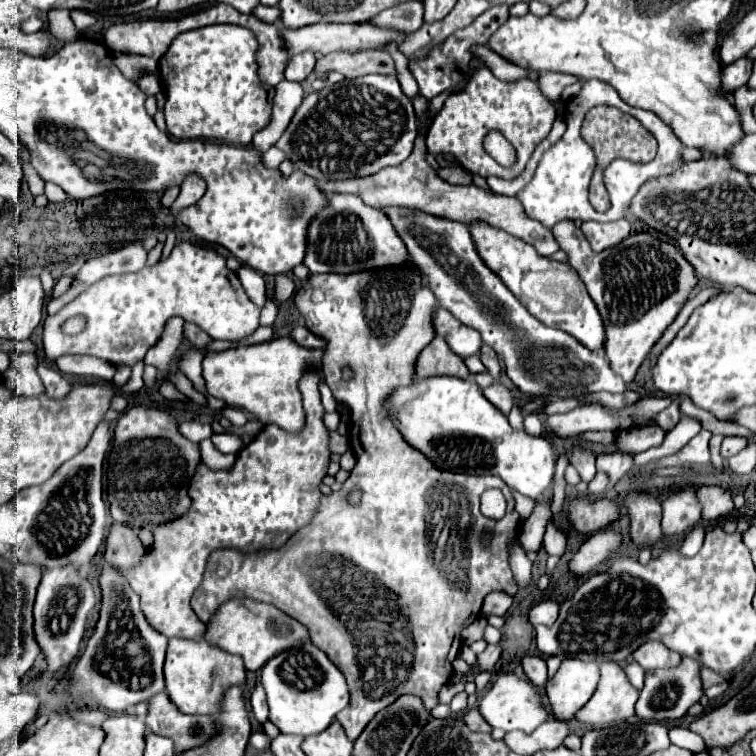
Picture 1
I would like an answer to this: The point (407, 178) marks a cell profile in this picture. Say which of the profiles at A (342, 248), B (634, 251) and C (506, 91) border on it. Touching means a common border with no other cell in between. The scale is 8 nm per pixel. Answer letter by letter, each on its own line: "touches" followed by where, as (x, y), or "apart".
A: touches (357, 196)
B: touches (555, 239)
C: touches (425, 141)

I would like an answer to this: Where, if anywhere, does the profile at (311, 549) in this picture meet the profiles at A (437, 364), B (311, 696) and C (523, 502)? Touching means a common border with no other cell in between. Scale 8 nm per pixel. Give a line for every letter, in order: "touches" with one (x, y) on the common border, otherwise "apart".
A: touches (418, 355)
B: touches (329, 659)
C: touches (514, 506)

